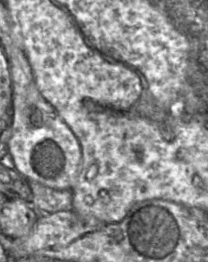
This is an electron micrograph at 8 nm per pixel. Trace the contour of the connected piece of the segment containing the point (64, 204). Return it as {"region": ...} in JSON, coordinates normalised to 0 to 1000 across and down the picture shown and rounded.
{"region":[[[130,687],[130,695],[154,733],[144,779],[192,821],[346,798],[351,740],[341,725],[250,721],[154,687]]]}

